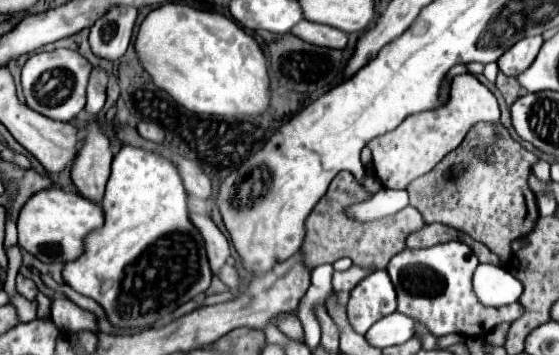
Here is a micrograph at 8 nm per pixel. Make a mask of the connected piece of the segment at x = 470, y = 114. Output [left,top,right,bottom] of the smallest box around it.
[369,75,501,189]

